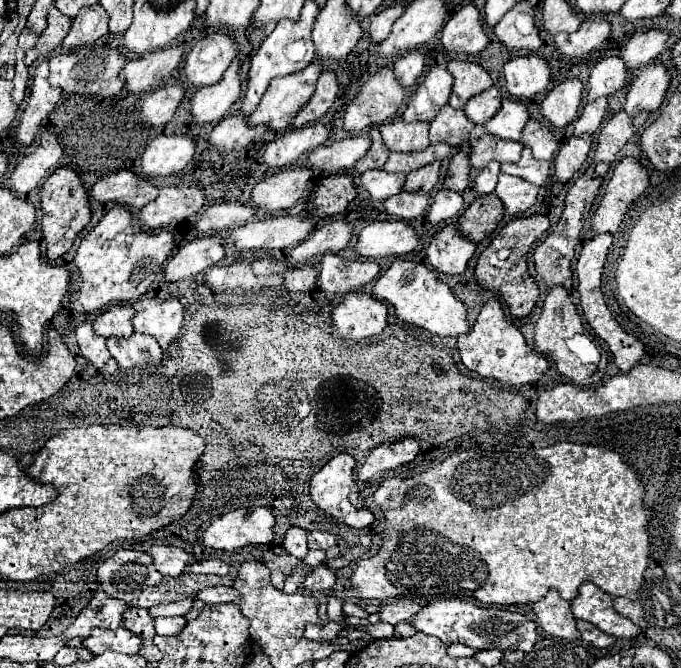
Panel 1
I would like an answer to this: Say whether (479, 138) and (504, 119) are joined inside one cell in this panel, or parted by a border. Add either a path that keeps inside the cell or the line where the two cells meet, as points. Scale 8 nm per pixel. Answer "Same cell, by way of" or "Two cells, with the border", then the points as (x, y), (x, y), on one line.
Two cells, with the border (484, 124), (486, 126), (486, 129), (488, 130), (488, 133), (491, 133), (496, 137), (500, 137), (500, 139), (507, 139), (510, 141), (521, 141)

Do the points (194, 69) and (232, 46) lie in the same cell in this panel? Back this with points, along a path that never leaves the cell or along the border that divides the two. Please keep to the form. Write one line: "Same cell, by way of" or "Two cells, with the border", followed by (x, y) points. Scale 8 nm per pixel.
Same cell, by way of (215, 66)

